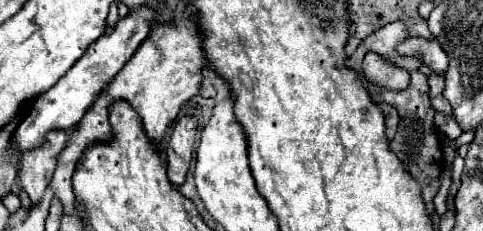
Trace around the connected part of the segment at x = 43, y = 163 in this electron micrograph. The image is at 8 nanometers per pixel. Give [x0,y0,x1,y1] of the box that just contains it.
[19,132,67,202]

